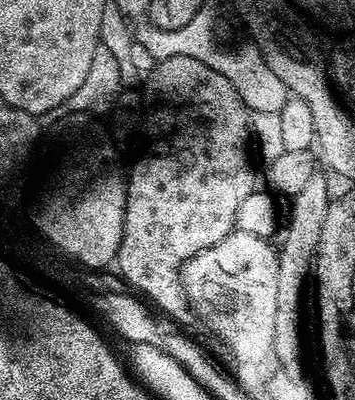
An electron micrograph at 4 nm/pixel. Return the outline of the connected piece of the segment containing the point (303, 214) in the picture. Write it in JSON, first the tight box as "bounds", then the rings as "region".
{"bounds":[272,173,327,362],"region":[[[310,173],[306,177],[303,188],[299,188],[299,192],[292,195],[290,202],[293,203],[289,206],[289,219],[286,222],[284,219],[283,229],[279,234],[281,246],[279,242],[276,247],[279,268],[276,279],[275,340],[272,357],[278,358],[281,362],[293,362],[301,354],[301,301],[305,298],[305,278],[307,282],[313,268],[313,257],[317,254],[319,228],[323,226],[327,205],[326,175],[321,174]]]}

